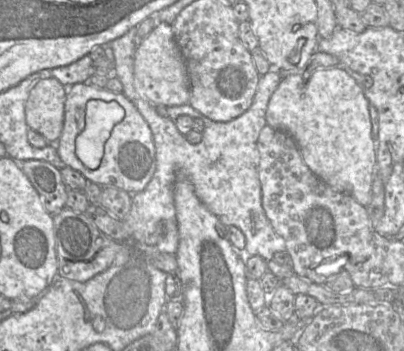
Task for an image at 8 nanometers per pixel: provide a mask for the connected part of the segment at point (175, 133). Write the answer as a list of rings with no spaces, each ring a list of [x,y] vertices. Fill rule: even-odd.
[[[133,27],[121,37],[107,43],[114,53],[115,73],[123,86],[122,93],[135,105],[149,125],[155,145],[156,170],[145,189],[139,193],[132,194],[131,209],[124,220],[121,220],[124,222],[130,237],[128,243],[135,246],[135,250],[145,250],[146,239],[155,232],[156,225],[159,222],[163,222],[166,233],[162,240],[156,244],[156,250],[161,253],[176,255],[179,246],[179,234],[173,188],[177,179],[177,173],[185,174],[192,183],[196,196],[205,207],[213,213],[225,227],[235,226],[243,232],[246,238],[245,253],[247,253],[247,255],[261,256],[267,262],[269,271],[280,281],[292,276],[294,274],[292,262],[279,265],[273,261],[273,256],[277,252],[284,252],[288,259],[290,259],[290,254],[286,249],[285,240],[274,231],[262,206],[261,185],[259,181],[259,150],[257,147],[259,133],[267,124],[265,116],[269,99],[281,82],[282,77],[279,73],[273,71],[261,75],[252,104],[248,110],[229,122],[216,122],[211,119],[202,119],[204,123],[202,140],[198,144],[192,144],[178,131],[173,120],[160,115],[156,107],[136,91],[134,86],[134,56],[138,44],[136,32],[137,27]]]

